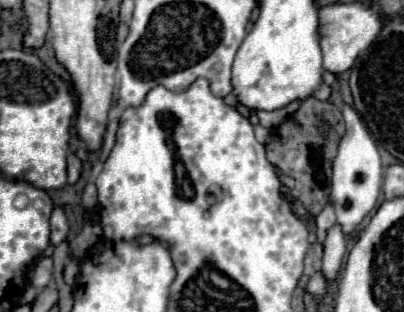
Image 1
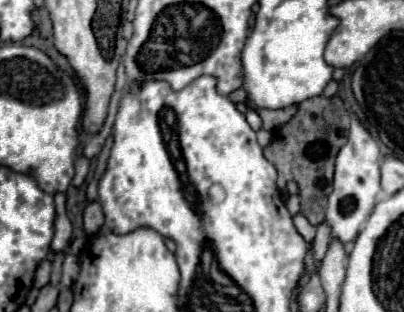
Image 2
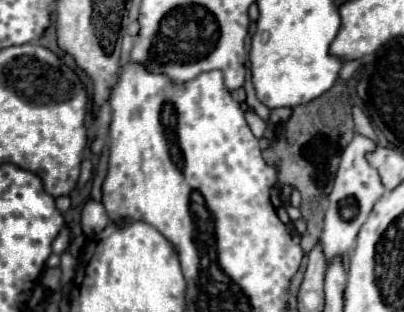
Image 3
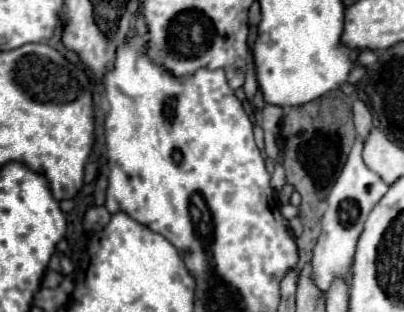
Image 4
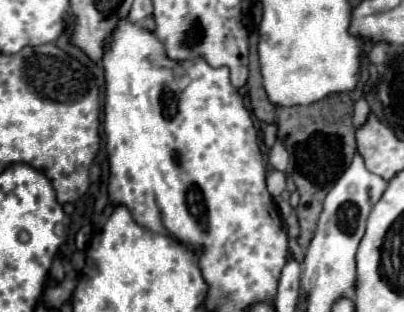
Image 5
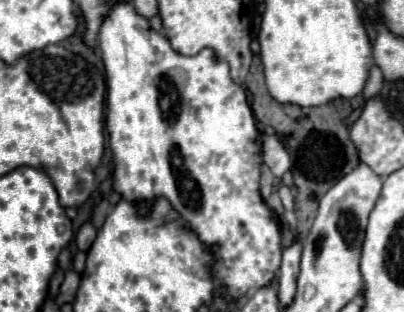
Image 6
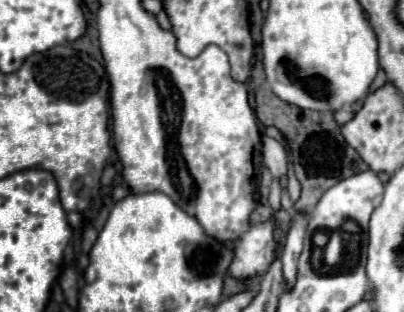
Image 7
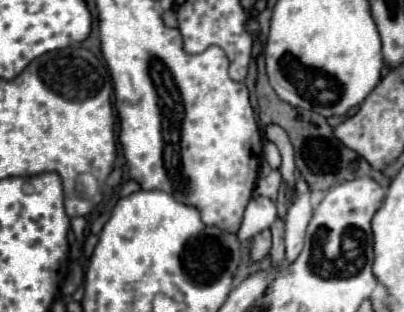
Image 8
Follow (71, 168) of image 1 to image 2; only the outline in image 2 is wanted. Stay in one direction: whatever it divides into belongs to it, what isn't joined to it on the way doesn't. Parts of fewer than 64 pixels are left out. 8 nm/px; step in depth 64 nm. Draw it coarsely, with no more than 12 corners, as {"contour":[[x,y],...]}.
{"contour":[[75,159],[72,185],[81,187],[89,171],[89,160]]}

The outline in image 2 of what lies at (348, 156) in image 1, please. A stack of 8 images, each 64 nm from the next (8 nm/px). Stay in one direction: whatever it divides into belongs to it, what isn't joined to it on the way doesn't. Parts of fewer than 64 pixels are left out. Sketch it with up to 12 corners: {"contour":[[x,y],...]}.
{"contour":[[352,114],[328,196],[330,238],[354,242],[380,194],[380,148]]}

